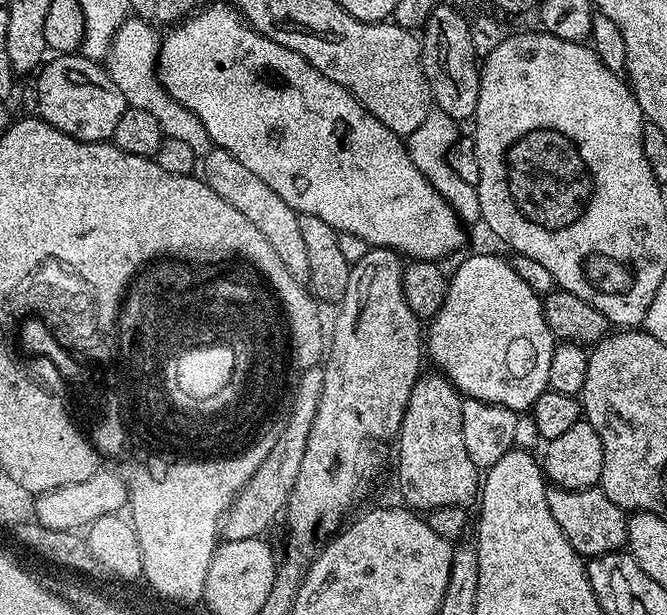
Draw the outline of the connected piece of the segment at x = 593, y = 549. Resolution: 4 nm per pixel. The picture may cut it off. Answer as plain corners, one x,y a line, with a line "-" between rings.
598,486
582,490
549,487
548,505
562,534
566,534
566,540
580,556
605,556
621,551
628,543
628,516
625,509
610,502
610,498
606,498
606,494

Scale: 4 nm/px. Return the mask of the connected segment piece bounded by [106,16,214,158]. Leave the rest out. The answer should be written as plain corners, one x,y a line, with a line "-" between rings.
137,16
124,20
122,26
115,32
111,49
106,57
108,75
118,90
122,91
129,107
145,110
158,119
166,138
181,139
188,142
197,158
208,156
213,150
213,142
202,126
201,120
184,104
178,103
164,88
159,77
159,59
161,35
148,21

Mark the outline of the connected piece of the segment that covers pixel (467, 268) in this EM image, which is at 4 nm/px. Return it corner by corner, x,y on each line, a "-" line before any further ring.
500,256
466,257
457,266
456,273
451,273
446,298
426,328
427,359
429,356
436,363
433,364
435,371
446,377
461,397
497,404
517,414
527,413
534,401
549,391
550,358
556,345
544,317
541,297

